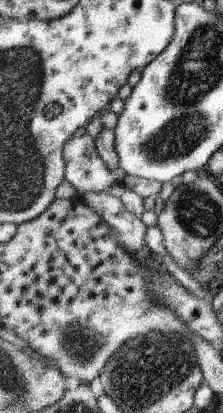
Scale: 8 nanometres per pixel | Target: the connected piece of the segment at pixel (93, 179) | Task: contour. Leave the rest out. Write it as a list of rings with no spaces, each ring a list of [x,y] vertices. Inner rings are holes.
[[[85,133],[80,137],[73,137],[72,141],[65,145],[64,156],[67,159],[66,179],[75,187],[79,197],[86,193],[117,191],[116,177],[98,154],[96,139],[91,135]]]

